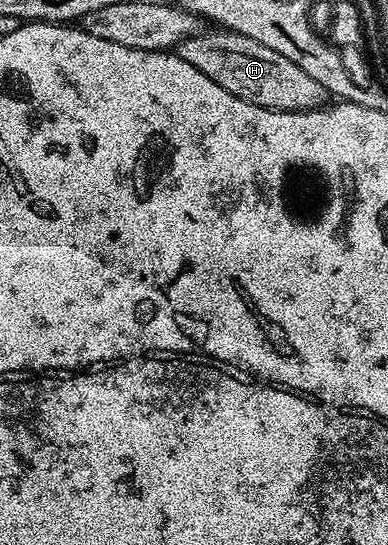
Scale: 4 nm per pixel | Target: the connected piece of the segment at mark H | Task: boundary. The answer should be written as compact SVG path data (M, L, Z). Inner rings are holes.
M213 28L210 34L202 32L196 34L194 38L183 40L176 46L175 53L183 60L187 60L187 64L199 68L199 72L203 72L203 76L207 76L207 80L215 80L215 84L219 84L219 88L227 88L227 92L256 106L262 106L268 110L312 110L326 105L327 95L323 84L311 80L311 76L307 76L307 72L303 72L303 68L299 68L299 64L291 64L291 60L287 60L287 56L281 55L280 52L274 52L271 48L259 44L259 40L251 40L242 34L232 34L230 30Z

